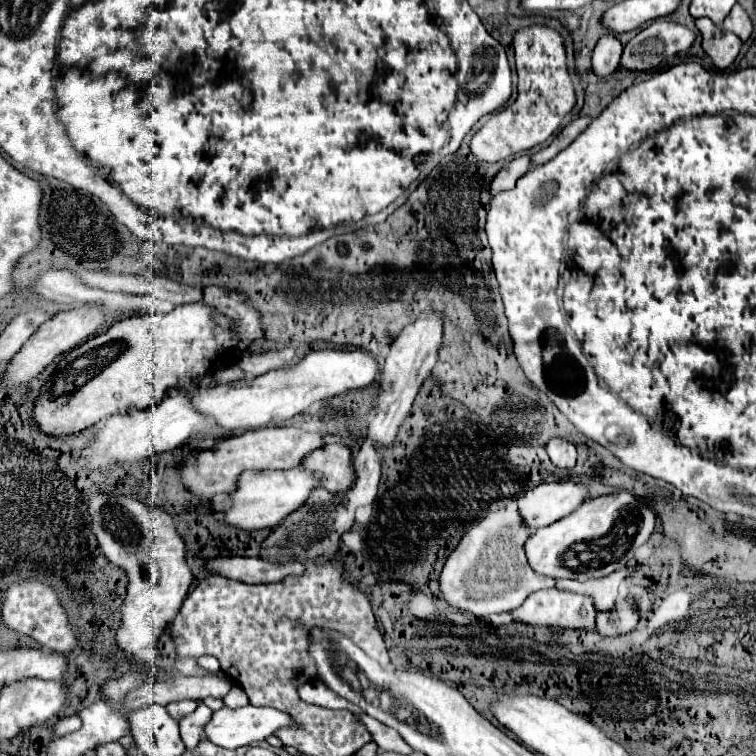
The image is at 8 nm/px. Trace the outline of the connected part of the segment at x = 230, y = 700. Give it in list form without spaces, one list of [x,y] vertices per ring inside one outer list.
[[[233,685],[231,691],[229,691],[229,695],[225,697],[225,705],[231,707],[231,709],[237,709],[237,707],[247,705],[247,703],[249,703],[249,699],[247,699],[247,695],[241,691],[241,687]]]

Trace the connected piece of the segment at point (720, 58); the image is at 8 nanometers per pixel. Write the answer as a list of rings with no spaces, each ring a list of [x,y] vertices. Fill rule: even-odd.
[[[707,17],[695,19],[695,27],[701,31],[703,49],[719,69],[729,67],[741,49],[741,39],[733,33],[723,33],[721,27],[709,23]]]

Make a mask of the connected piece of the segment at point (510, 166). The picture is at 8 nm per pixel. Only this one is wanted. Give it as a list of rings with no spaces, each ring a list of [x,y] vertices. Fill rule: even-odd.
[[[521,155],[521,157],[515,157],[513,161],[509,161],[509,163],[491,179],[491,185],[489,185],[491,197],[493,197],[495,193],[503,191],[503,189],[511,189],[511,187],[517,183],[517,179],[527,173],[529,167],[531,167],[529,155]]]

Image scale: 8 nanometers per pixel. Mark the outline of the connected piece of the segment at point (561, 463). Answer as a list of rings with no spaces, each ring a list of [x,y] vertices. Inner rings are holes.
[[[559,437],[551,439],[547,443],[547,455],[553,461],[553,465],[559,469],[573,469],[575,467],[575,459],[577,459],[575,445],[571,445],[565,439],[559,439]]]

